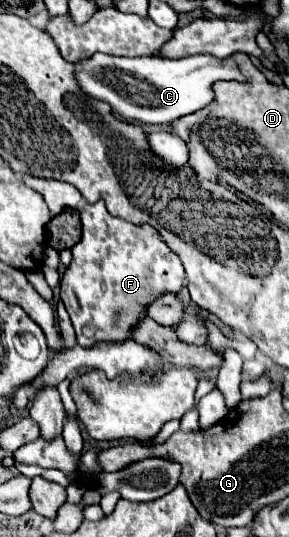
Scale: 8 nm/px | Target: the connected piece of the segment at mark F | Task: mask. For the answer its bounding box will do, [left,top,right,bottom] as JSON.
[61,201,185,347]

